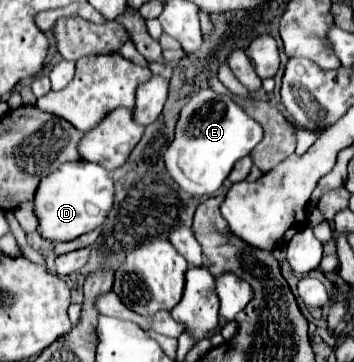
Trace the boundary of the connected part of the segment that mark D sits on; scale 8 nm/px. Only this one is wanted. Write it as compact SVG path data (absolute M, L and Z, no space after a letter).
M76 161L76 163L62 165L56 173L44 177L44 181L40 181L40 189L36 189L34 201L36 201L36 215L40 221L38 233L48 241L72 241L88 231L94 231L96 227L108 221L108 215L114 207L114 181L106 171L106 167L102 167L100 163Z

